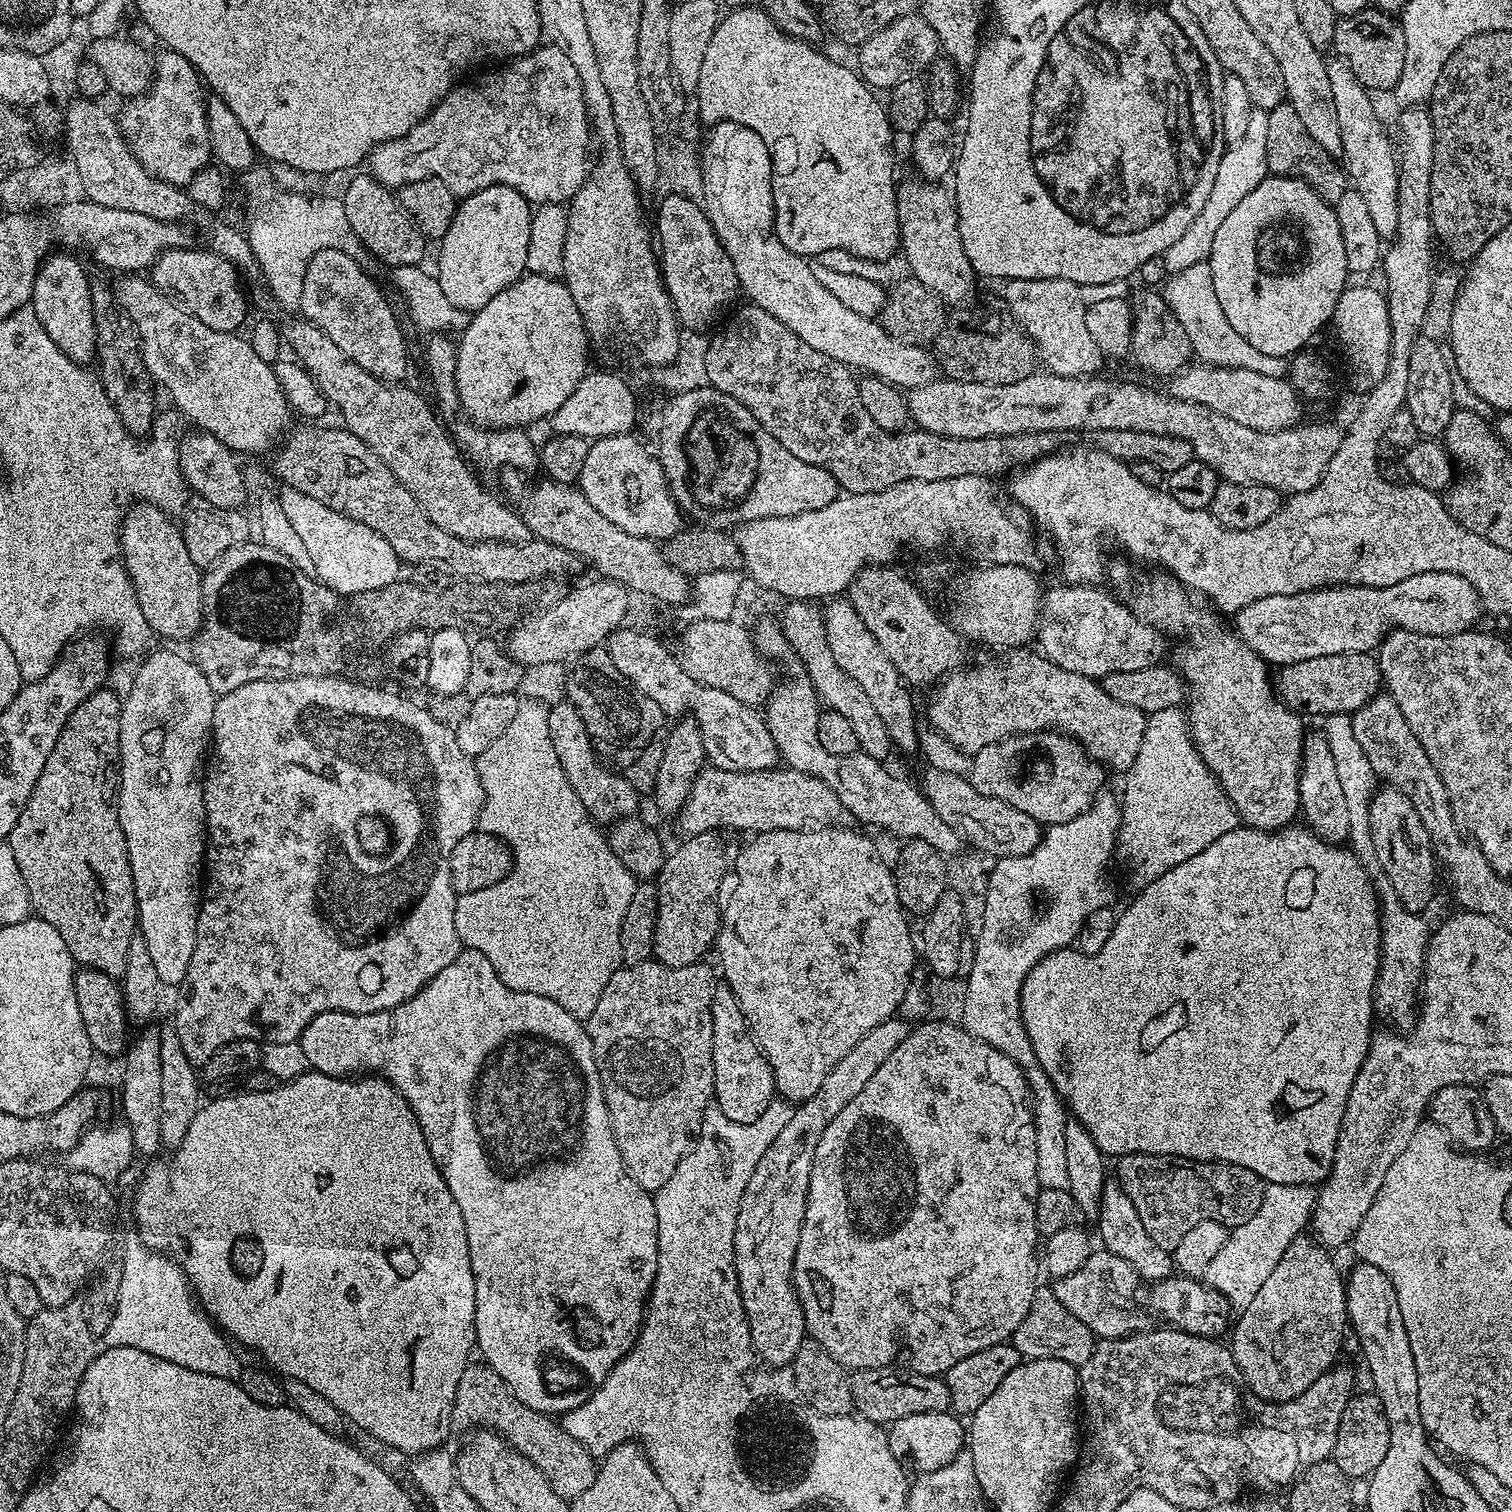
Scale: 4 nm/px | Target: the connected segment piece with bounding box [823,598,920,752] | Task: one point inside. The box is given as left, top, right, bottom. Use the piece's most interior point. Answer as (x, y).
(855, 649)

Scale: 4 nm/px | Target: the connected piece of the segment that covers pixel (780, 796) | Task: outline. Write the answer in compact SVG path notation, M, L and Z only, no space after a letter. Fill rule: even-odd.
M787 766L767 768L761 772L705 767L704 771L697 774L690 798L678 816L685 837L717 830L752 832L748 834L774 830L817 832L843 825L844 819L846 813L838 794L834 794L834 790L830 790L822 778L802 774Z

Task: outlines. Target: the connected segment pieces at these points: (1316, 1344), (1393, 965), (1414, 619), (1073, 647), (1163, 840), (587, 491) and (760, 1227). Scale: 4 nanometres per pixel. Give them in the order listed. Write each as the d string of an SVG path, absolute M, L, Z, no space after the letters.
M1302 1234L1294 1238L1286 1254L1282 1254L1282 1262L1267 1269L1262 1286L1258 1294L1254 1294L1250 1306L1242 1309L1237 1320L1235 1317L1230 1340L1236 1343L1240 1362L1251 1377L1253 1388L1278 1404L1298 1399L1303 1392L1310 1390L1310 1386L1314 1386L1319 1376L1337 1363L1336 1351L1344 1340L1344 1328L1346 1332L1349 1322L1344 1293L1346 1280L1342 1272L1340 1276L1332 1256L1333 1253L1311 1235Z
M1380 874L1374 880L1380 901L1380 973L1376 975L1374 1012L1377 1017L1389 1016L1401 1029L1408 1030L1416 1023L1420 980L1424 976L1424 955L1428 949L1430 924L1421 913L1406 910L1394 894L1390 878Z
M1431 572L1414 574L1406 582L1398 582L1385 588L1361 588L1359 586L1325 586L1298 594L1274 594L1270 598L1258 598L1235 613L1235 631L1241 640L1274 666L1302 662L1306 658L1322 658L1326 654L1347 652L1372 652L1379 649L1385 636L1393 630L1430 634L1431 636L1453 636L1467 632L1482 613L1480 595L1458 574Z
M1087 584L1059 587L1052 588L1049 592L1047 589L1040 601L1038 648L1047 660L1062 666L1062 670L1070 670L1074 674L1103 678L1110 674L1118 674L1122 670L1146 670L1150 665L1161 663L1165 659L1164 633L1159 632L1153 624L1139 620L1111 591L1103 592L1100 586Z
M1179 707L1154 710L1146 722L1146 734L1142 746L1138 746L1138 758L1130 766L1124 780L1124 796L1120 805L1120 832L1116 836L1115 859L1128 871L1133 889L1150 886L1154 878L1162 878L1174 866L1202 854L1210 842L1218 842L1222 834L1230 834L1238 826L1236 807L1228 801L1216 776L1198 754L1196 743L1188 732L1187 715Z
M625 434L593 439L582 462L578 488L602 518L610 518L626 534L663 542L681 531L682 513L668 489L659 459L653 453L651 456L634 437Z
M900 1019L878 1022L870 1034L858 1038L858 1046L854 1046L854 1050L850 1050L850 1054L846 1054L846 1058L842 1058L826 1078L822 1078L822 1086L818 1086L816 1093L793 1107L790 1122L778 1130L778 1138L774 1138L766 1154L758 1158L758 1166L754 1166L750 1182L746 1182L746 1190L738 1206L738 1222L734 1226L734 1262L752 1345L765 1365L791 1365L806 1339L804 1311L792 1284L792 1267L806 1214L814 1150L818 1150L818 1142L822 1142L826 1126L842 1114L842 1109L853 1098L862 1094L878 1066L882 1066L882 1062L886 1062L902 1042L906 1042L910 1024Z

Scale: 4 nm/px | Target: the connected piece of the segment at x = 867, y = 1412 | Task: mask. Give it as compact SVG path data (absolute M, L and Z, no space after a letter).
M911 1367L857 1368L851 1373L854 1409L865 1420L881 1426L891 1426L898 1418L910 1418L910 1414L947 1412L952 1408L948 1383L939 1376L927 1376L913 1372Z

